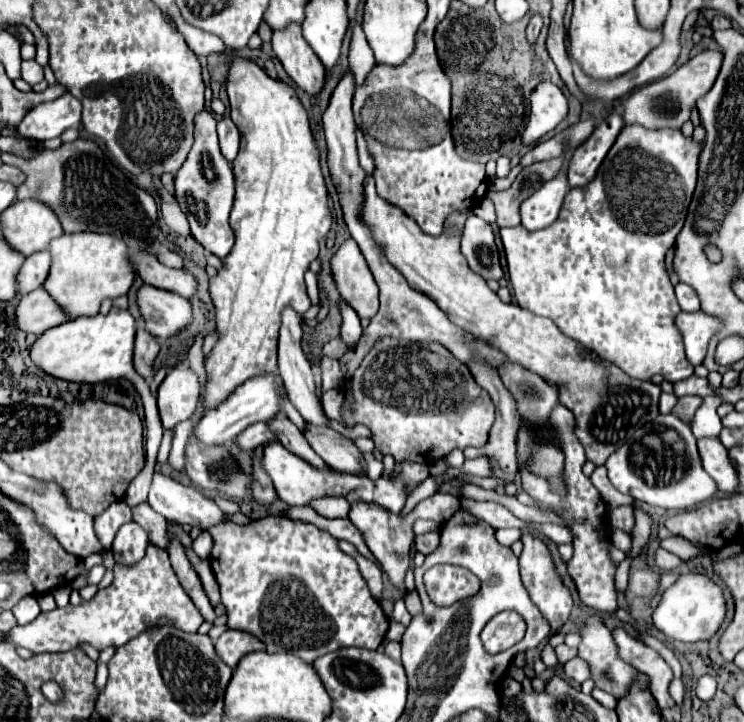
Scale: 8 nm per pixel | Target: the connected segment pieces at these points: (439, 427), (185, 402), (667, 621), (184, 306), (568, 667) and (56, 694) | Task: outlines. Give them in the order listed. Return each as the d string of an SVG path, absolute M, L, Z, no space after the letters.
M380 338L362 358L362 364L352 376L354 404L342 404L342 420L348 426L364 424L372 432L376 450L386 456L394 456L396 464L422 460L424 464L446 458L454 448L482 448L488 442L490 428L494 424L494 404L490 394L482 390L472 378L470 370L458 362L450 350L438 342L404 342L402 338Z
M174 366L164 382L158 388L158 410L160 410L160 418L162 418L162 426L164 428L174 428L178 422L188 420L192 416L192 412L196 410L196 402L198 402L198 394L200 394L200 384L196 374L186 368L186 366Z
M688 572L680 574L678 580L662 592L660 604L656 606L652 618L654 626L670 640L680 640L680 642L710 640L720 630L726 618L726 600L722 588L714 580L710 580L704 574Z
M144 284L136 292L136 302L146 330L158 338L168 338L192 322L190 302L180 294Z
M574 658L570 662L564 664L564 670L566 670L566 676L570 680L576 680L578 684L582 684L586 678L590 678L590 670L588 670L588 664L582 660L582 658Z
M44 682L44 686L42 686L42 694L44 694L44 698L46 698L48 702L60 702L62 696L64 696L62 686L58 686L56 682Z

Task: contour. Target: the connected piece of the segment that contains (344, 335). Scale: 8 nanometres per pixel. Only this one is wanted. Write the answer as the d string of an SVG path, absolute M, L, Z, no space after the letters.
M338 302L340 314L342 314L342 326L340 326L340 338L348 348L354 348L362 336L362 326L360 326L360 318L358 314L346 304L346 302Z

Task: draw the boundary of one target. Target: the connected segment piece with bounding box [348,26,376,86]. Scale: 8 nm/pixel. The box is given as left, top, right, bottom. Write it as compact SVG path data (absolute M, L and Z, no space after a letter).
M360 26L354 28L348 60L350 60L350 70L354 72L354 76L356 76L356 86L358 86L358 84L364 82L366 74L368 74L368 72L372 70L372 66L376 64L374 54L372 54L372 48L368 46L366 36L364 36L364 32L362 32Z

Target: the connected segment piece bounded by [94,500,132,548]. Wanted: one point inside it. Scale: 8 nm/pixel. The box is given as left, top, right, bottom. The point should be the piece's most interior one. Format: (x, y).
(106, 525)

